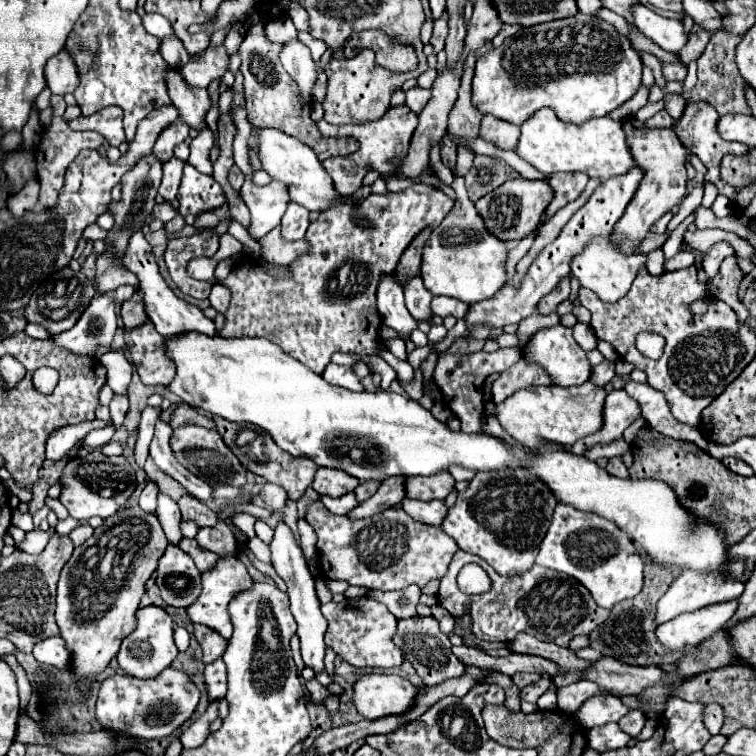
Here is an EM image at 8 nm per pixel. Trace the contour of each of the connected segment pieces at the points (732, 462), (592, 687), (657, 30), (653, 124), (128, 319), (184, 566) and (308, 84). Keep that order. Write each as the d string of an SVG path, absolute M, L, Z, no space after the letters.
M725 458L723 464L725 464L731 472L735 472L735 474L743 474L743 476L751 476L751 474L753 474L751 466L745 464L743 460L737 460L737 458Z
M579 680L579 682L573 682L573 684L567 684L567 686L561 686L557 696L559 696L559 702L557 706L561 708L561 712L567 712L567 714L573 714L579 704L585 702L587 696L591 694L599 694L599 692L605 692L601 690L597 684L593 682L587 682L587 680Z
M641 2L633 4L631 6L631 16L635 20L635 26L647 36L647 38L653 38L653 42L657 42L663 50L669 50L669 52L679 52L685 42L687 42L687 36L683 32L683 24L681 20L675 20L675 18L665 18L665 16L659 16L655 14L653 10L649 10L647 6L643 6Z
M659 110L655 116L651 116L645 122L647 128L671 128L671 124L673 124L673 118L665 110Z
M135 290L133 298L121 304L121 318L125 324L125 330L133 330L147 322L147 314L143 310L143 296L139 290Z
M169 544L157 566L157 586L161 598L173 608L187 608L199 596L201 572L193 564L191 556L179 546Z
M299 40L285 42L281 50L281 62L285 72L297 82L299 98L309 102L311 90L317 82L317 70L315 70L315 60L311 56L311 50Z

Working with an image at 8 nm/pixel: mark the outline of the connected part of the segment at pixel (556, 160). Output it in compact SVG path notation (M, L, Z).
M541 108L521 124L521 138L515 150L525 162L535 166L545 176L553 172L585 172L589 178L607 180L609 176L625 174L635 162L627 150L625 134L619 122L609 116L591 118L581 124L563 122L553 110Z

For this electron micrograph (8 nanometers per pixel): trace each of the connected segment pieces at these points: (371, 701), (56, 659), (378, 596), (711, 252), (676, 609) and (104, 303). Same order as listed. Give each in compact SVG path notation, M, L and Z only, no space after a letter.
M363 674L353 684L353 704L367 720L403 714L413 706L415 696L417 686L395 674Z
M49 636L35 644L33 656L43 664L53 664L61 670L65 670L65 664L69 664L69 652L65 652L65 642L61 636Z
M411 584L411 586L403 588L403 590L393 590L393 592L369 590L365 596L383 602L389 608L389 612L395 618L401 620L401 618L413 618L417 614L415 612L415 606L419 604L421 588L417 584Z
M717 242L717 244L713 244L713 246L707 250L705 258L703 258L703 268L705 268L707 278L717 276L719 264L723 262L723 258L727 258L727 256L731 256L731 254L733 254L733 246L731 246L729 242Z
M681 572L657 602L653 624L659 626L679 614L737 600L741 592L743 584L737 580L701 580L701 576L693 576L693 572Z
M95 294L77 324L61 334L49 338L77 356L97 358L97 346L109 346L117 330L117 302L113 294Z

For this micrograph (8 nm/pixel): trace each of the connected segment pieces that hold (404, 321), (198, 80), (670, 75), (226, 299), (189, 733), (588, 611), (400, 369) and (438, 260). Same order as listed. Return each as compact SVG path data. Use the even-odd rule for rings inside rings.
M395 274L381 276L381 282L377 286L377 308L383 324L395 328L399 334L409 336L417 328L417 322L409 316L409 310L405 308L401 284Z
M223 46L207 48L201 62L189 60L187 66L179 68L179 74L189 88L207 88L213 78L221 78L227 72L227 58Z
M663 64L663 76L665 80L685 80L687 66L685 64Z
M219 282L213 286L213 292L209 294L209 302L217 312L225 312L231 302L231 292L227 286L221 286Z
M213 700L213 702L209 702L209 708L207 708L207 712L199 718L199 720L195 720L181 736L179 736L179 740L181 740L181 744L183 744L183 748L187 750L187 748L195 748L195 746L201 746L205 740L207 740L207 736L209 736L209 726L211 726L211 722L219 716L219 710L217 710L217 704L219 704L219 700Z
M463 550L455 552L447 574L441 578L437 600L455 618L469 614L473 620L471 632L477 638L489 640L489 642L511 642L517 632L527 632L527 634L535 636L537 640L553 642L557 646L567 646L571 642L571 638L575 638L579 634L589 634L593 628L597 628L599 624L605 622L605 616L609 616L609 610L597 606L597 602L593 600L593 596L589 596L589 590L581 582L577 582L561 572L541 568L535 564L525 574L499 576L493 568L489 568L489 564L485 564L485 560L481 556L475 556L475 554L463 552ZM469 562L477 562L479 566L485 568L485 572L489 574L489 578L493 582L489 592L479 594L479 596L467 596L457 588L455 578L457 578L461 566L465 566Z
M383 352L383 360L397 372L397 378L399 378L401 382L413 382L413 378L415 378L415 370L413 370L413 366L411 366L409 362L397 360L391 352Z
M447 134L441 140L441 160L453 172L451 188L457 194L457 202L453 210L443 218L443 222L431 232L431 238L423 248L421 278L425 288L433 296L449 296L467 304L475 304L485 298L491 298L505 284L503 264L507 258L507 248L501 240L487 232L481 216L475 210L475 204L467 198L465 178L455 174L457 148Z

